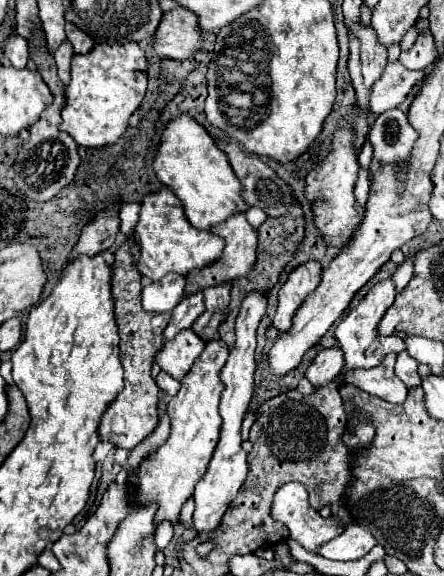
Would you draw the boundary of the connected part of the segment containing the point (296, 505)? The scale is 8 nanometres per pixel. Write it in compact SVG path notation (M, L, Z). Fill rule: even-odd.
M288 482L282 488L278 488L278 492L274 494L272 500L272 508L270 508L270 516L274 516L276 522L282 522L288 530L290 530L290 538L294 538L296 542L300 542L306 550L316 552L316 548L336 536L342 534L342 526L338 524L336 516L328 516L322 518L310 504L308 504L308 492L302 484L298 482Z

